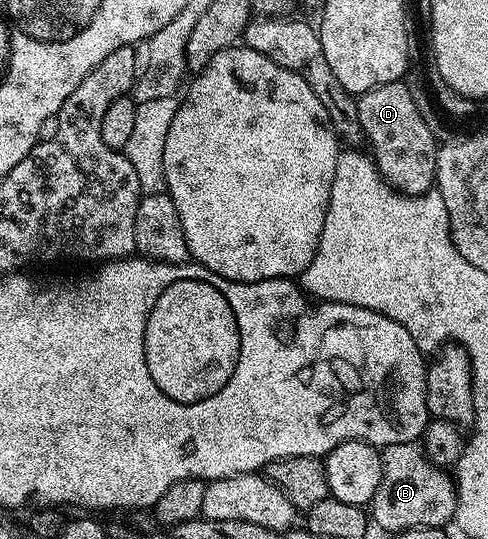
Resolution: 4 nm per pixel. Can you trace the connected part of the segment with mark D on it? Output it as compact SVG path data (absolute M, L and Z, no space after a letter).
M405 80L384 83L357 98L358 122L363 138L370 140L369 152L379 175L400 193L418 197L431 192L436 182L436 140L418 101Z

